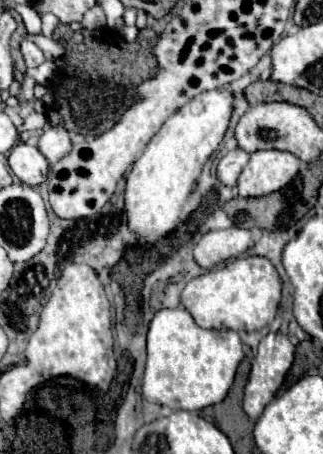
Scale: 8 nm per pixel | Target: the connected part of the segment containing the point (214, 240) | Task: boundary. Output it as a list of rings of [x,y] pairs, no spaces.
[[[227,228],[227,230],[211,230],[203,234],[199,244],[195,246],[195,262],[201,268],[213,268],[223,260],[235,258],[247,252],[253,246],[253,234],[245,228]]]

